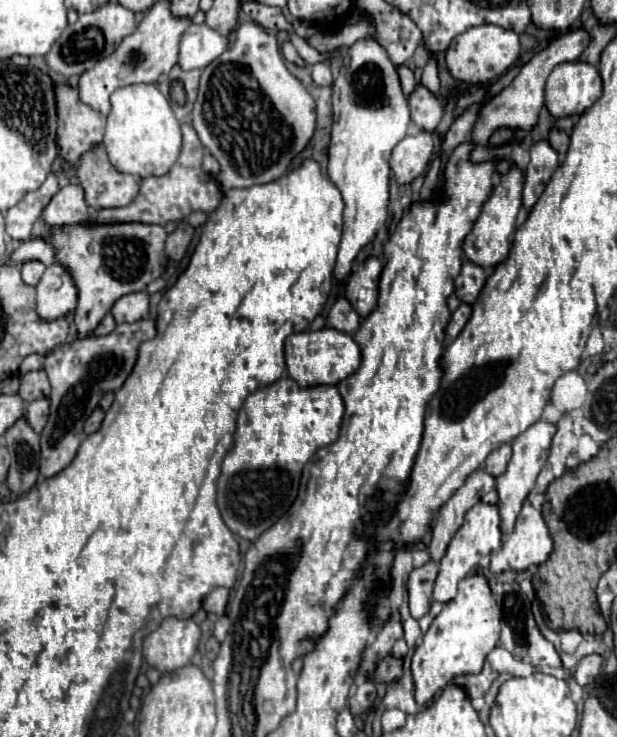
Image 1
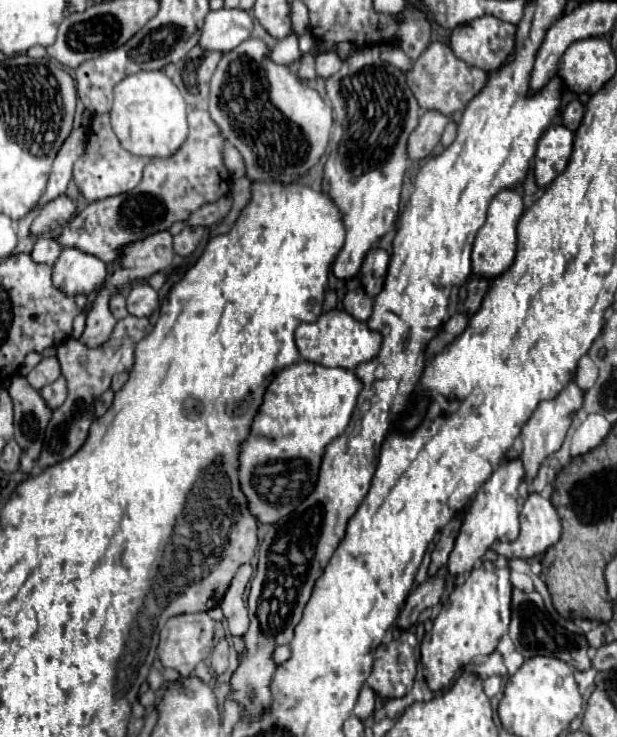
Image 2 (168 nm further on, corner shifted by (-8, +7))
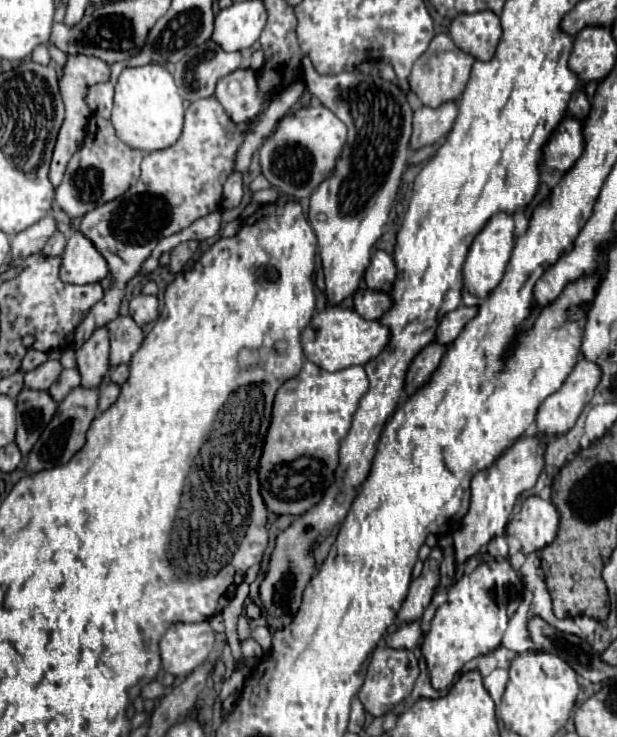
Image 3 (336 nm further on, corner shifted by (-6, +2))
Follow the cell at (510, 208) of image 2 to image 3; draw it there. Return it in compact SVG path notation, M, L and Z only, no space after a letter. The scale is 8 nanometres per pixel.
M498 213L476 235L476 239L474 239L474 243L468 251L466 263L464 263L464 291L466 293L472 293L472 295L484 299L502 281L504 269L506 269L506 265L510 261L510 255L512 255L512 249L514 249L512 231L514 231L512 217L506 215L506 213Z

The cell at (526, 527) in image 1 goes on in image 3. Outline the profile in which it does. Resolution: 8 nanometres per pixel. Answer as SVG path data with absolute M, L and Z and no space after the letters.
M532 495L524 501L518 515L514 515L506 527L509 556L522 551L532 553L544 549L554 541L559 528L559 514L548 501Z

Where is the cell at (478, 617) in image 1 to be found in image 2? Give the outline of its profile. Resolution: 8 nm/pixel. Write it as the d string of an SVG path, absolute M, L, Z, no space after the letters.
M490 561L474 568L466 582L450 594L446 606L434 620L430 634L422 640L422 664L428 670L426 682L432 692L446 690L454 682L460 668L472 658L486 656L496 650L502 634L509 628L511 599L509 569L495 567Z

